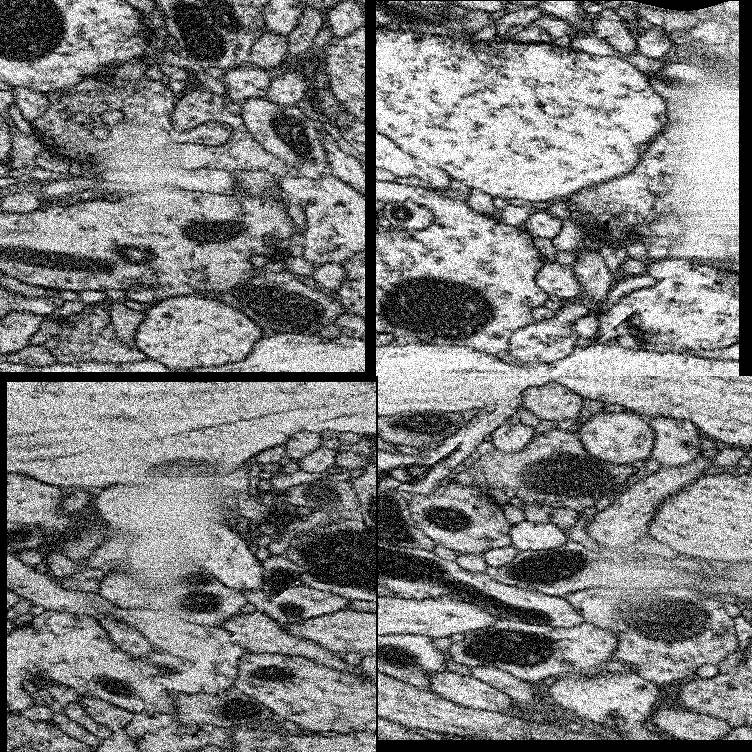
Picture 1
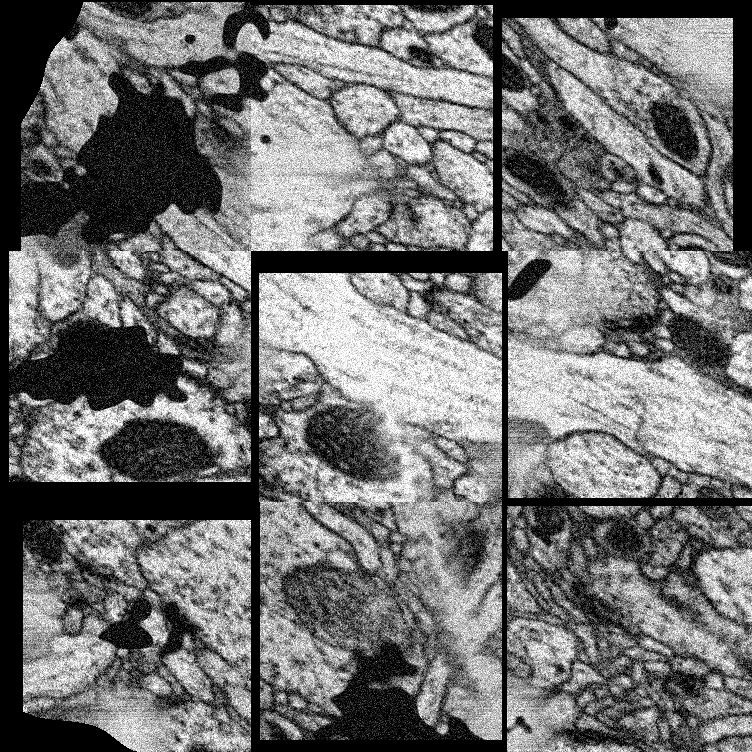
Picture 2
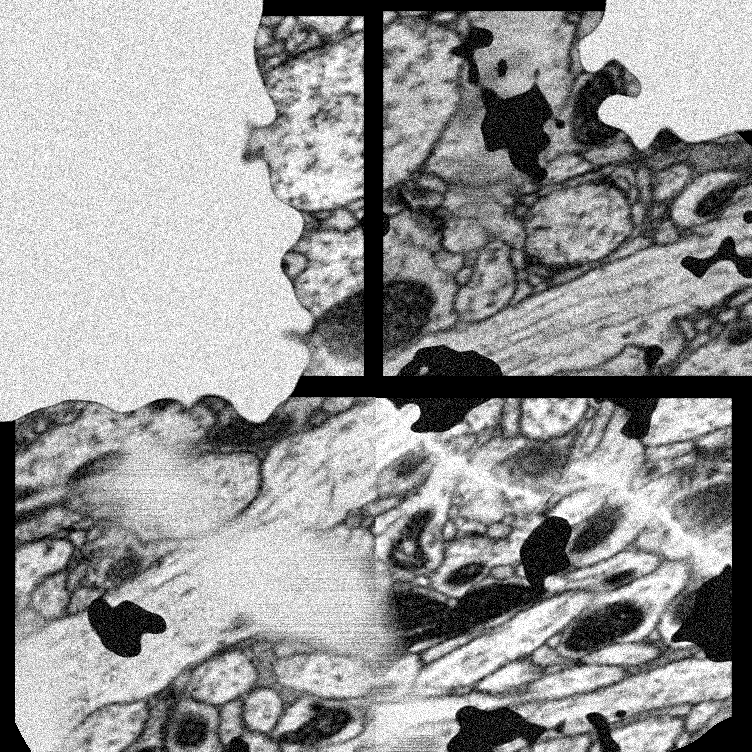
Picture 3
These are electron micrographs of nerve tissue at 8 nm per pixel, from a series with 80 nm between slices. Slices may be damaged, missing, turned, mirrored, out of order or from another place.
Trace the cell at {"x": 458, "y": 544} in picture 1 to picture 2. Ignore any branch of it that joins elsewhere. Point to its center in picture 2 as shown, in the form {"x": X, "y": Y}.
{"x": 457, "y": 170}

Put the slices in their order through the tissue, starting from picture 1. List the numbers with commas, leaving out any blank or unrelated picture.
1, 3, 2

